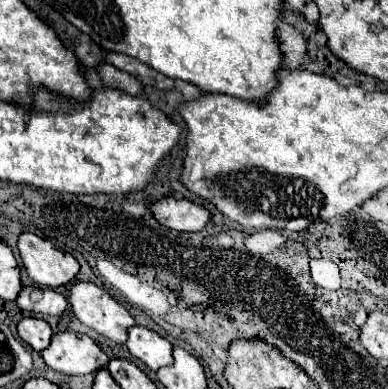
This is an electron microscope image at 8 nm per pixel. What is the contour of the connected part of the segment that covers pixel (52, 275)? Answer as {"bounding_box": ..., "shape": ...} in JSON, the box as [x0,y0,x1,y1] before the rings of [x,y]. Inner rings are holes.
{"bounding_box":[18,233,80,289],"shape":[[[22,233],[18,239],[18,249],[30,279],[38,287],[56,289],[66,285],[80,269],[78,261],[70,253],[58,251],[50,241],[34,233]]]}

